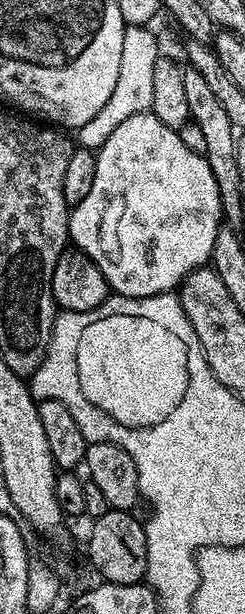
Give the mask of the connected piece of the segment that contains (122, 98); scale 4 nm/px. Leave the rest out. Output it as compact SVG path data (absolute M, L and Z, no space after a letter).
M127 24L124 30L124 46L120 49L120 75L116 78L116 87L112 89L112 95L108 102L104 102L100 114L92 118L92 122L84 122L82 128L77 129L76 140L81 147L91 150L101 148L104 142L120 126L120 122L132 118L132 114L149 112L152 106L152 73L160 55L158 40L150 33L151 29L145 24Z

